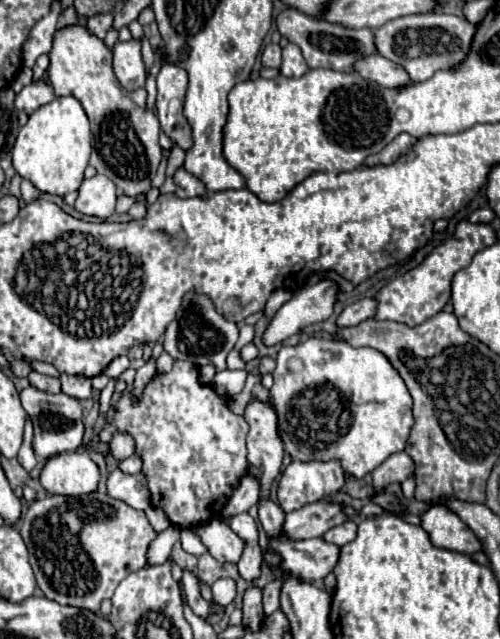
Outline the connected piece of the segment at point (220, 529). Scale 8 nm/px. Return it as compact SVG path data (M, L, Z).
M218 517L206 521L204 525L194 525L192 531L200 537L200 541L206 545L208 553L220 561L220 563L238 563L244 543L242 539L238 539L238 535L234 535L234 531L230 531L230 527L220 521Z

